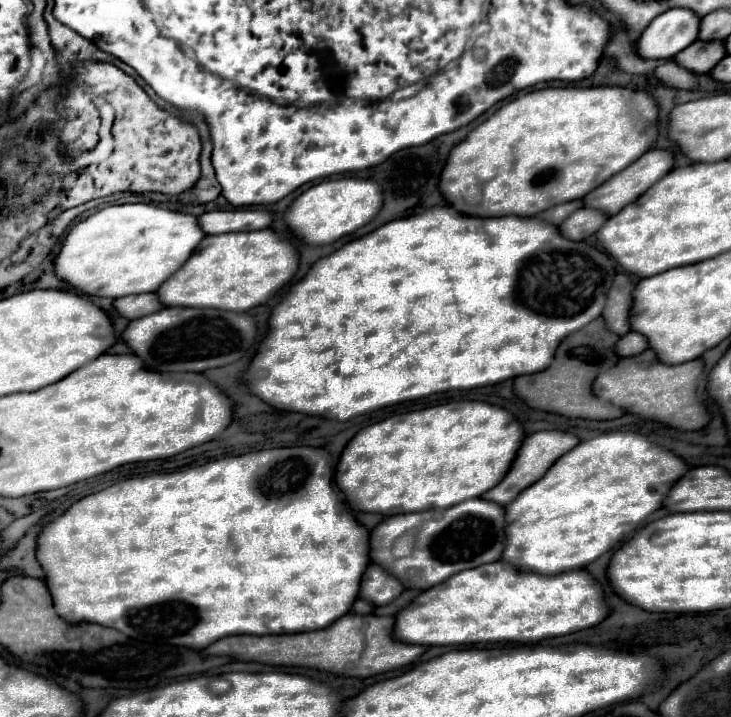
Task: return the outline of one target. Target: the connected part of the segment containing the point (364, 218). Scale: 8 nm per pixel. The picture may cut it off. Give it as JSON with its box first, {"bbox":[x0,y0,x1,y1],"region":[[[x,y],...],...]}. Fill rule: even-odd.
{"bbox":[285,177,384,245],"region":[[[342,177],[342,179],[322,181],[310,187],[308,191],[304,191],[292,203],[288,215],[285,216],[285,222],[290,234],[302,237],[306,243],[326,245],[370,223],[382,209],[382,203],[384,203],[382,189],[372,179]]]}

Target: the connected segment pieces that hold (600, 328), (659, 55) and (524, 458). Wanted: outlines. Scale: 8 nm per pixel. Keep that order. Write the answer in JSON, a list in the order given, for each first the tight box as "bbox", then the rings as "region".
[{"bbox":[514,317,624,419],"region":[[[602,317],[598,321],[588,323],[574,335],[566,337],[562,345],[556,351],[554,363],[536,375],[524,375],[514,379],[514,393],[524,399],[530,407],[542,409],[542,411],[554,411],[564,417],[582,417],[582,419],[616,419],[624,415],[624,409],[614,407],[606,401],[602,401],[594,391],[590,391],[590,385],[596,379],[596,373],[602,367],[616,365],[620,359],[616,355],[616,343],[618,335],[612,331],[606,331],[606,323],[602,323]]]},{"bbox":[638,7,700,59],"region":[[[684,7],[658,15],[638,39],[638,51],[646,59],[670,59],[698,39],[700,17]]]},{"bbox":[482,431,580,505],"region":[[[538,431],[538,433],[530,433],[524,439],[524,443],[522,443],[522,447],[520,447],[520,451],[518,451],[518,455],[516,455],[508,475],[494,489],[484,493],[482,499],[492,499],[492,501],[496,501],[500,505],[510,505],[526,487],[530,487],[530,483],[536,483],[554,465],[556,459],[560,459],[566,451],[574,449],[578,443],[580,443],[580,439],[576,435],[564,433],[564,431]]]}]

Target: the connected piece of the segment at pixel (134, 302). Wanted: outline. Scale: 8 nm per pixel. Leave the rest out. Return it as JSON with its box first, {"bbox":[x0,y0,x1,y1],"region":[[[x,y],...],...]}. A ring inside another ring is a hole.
{"bbox":[114,293,164,321],"region":[[[142,293],[142,295],[128,295],[122,299],[116,299],[114,307],[122,317],[132,321],[142,315],[150,315],[154,311],[160,311],[164,305],[156,293]]]}

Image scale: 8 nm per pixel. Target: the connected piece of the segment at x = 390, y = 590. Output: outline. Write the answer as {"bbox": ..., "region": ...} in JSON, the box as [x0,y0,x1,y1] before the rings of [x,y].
{"bbox":[360,563,404,605],"region":[[[376,563],[368,565],[360,583],[362,599],[372,601],[374,605],[386,605],[396,597],[400,597],[402,591],[404,591],[404,585],[398,579],[394,579],[394,575],[390,575],[388,571],[382,571],[382,567],[378,567]]]}

